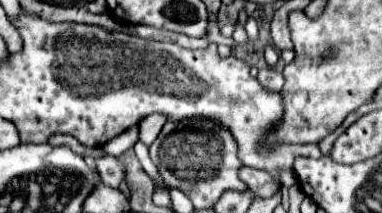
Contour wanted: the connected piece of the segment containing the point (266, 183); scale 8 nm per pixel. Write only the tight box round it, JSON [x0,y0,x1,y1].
[239,167,277,197]

